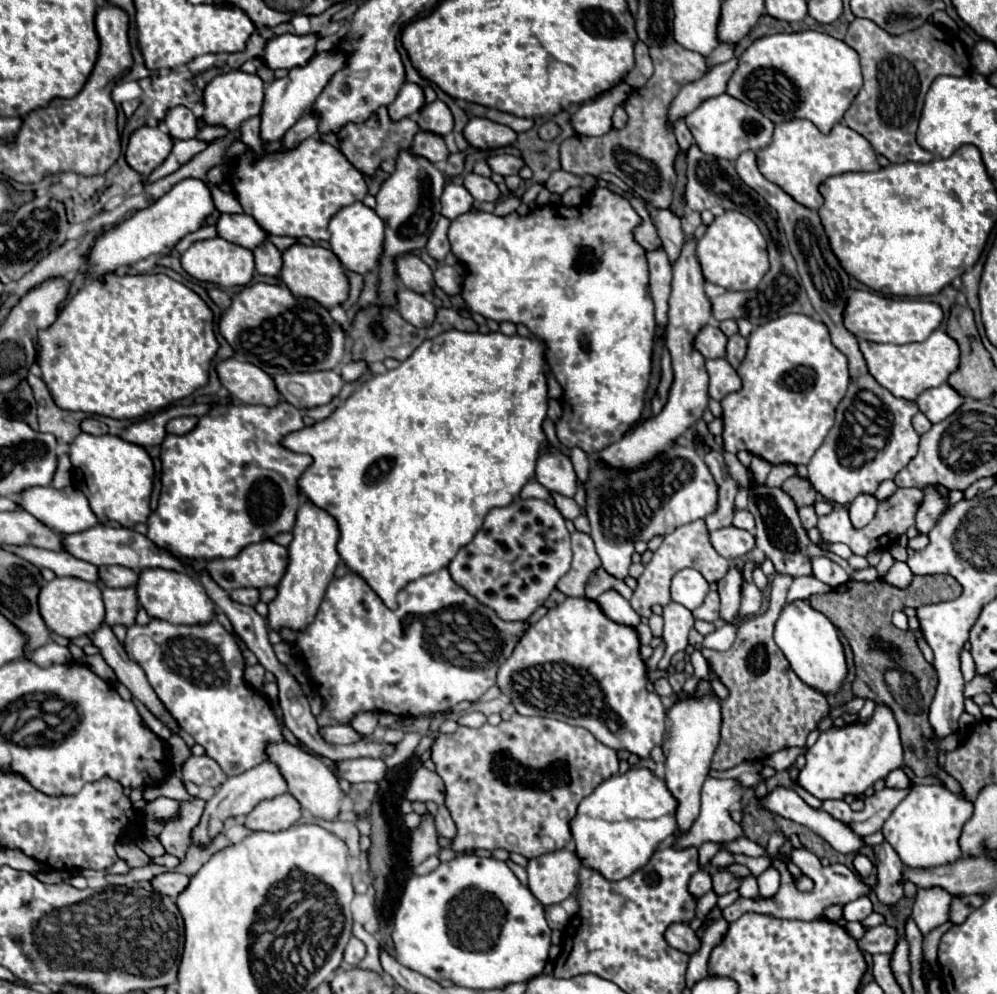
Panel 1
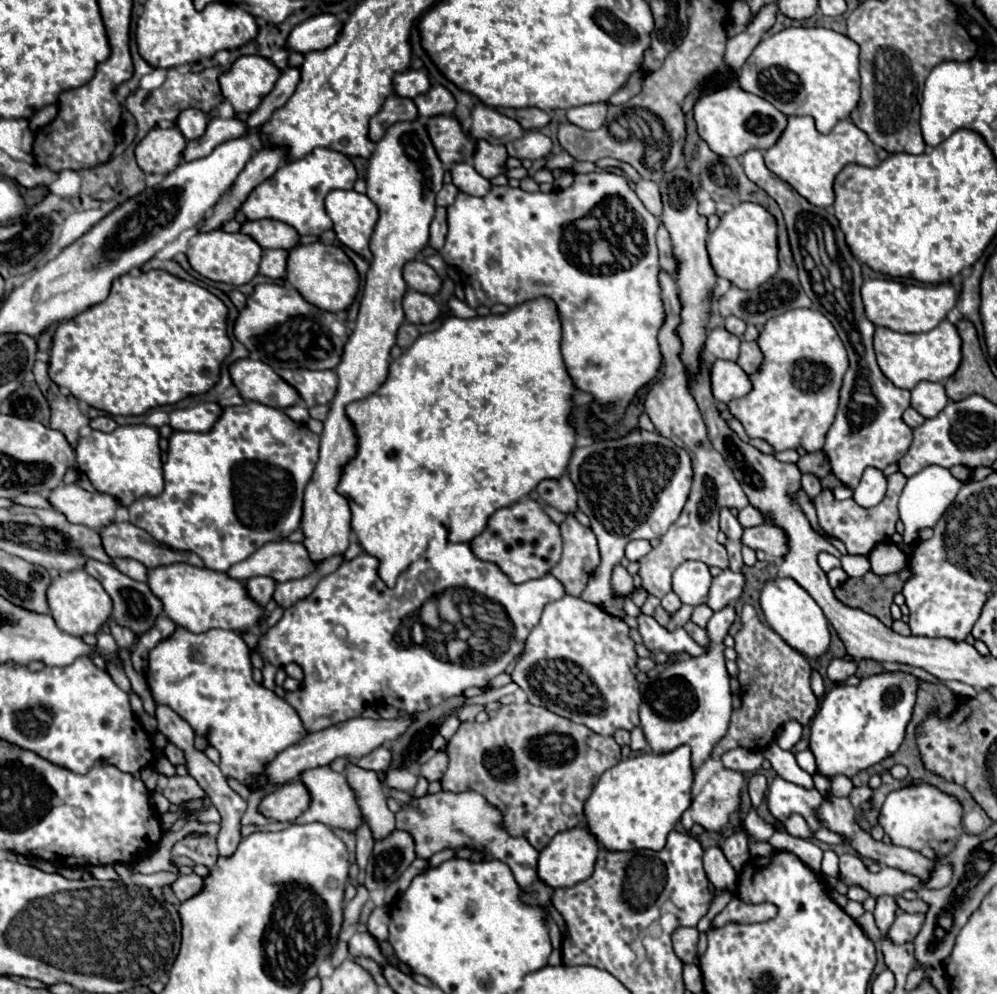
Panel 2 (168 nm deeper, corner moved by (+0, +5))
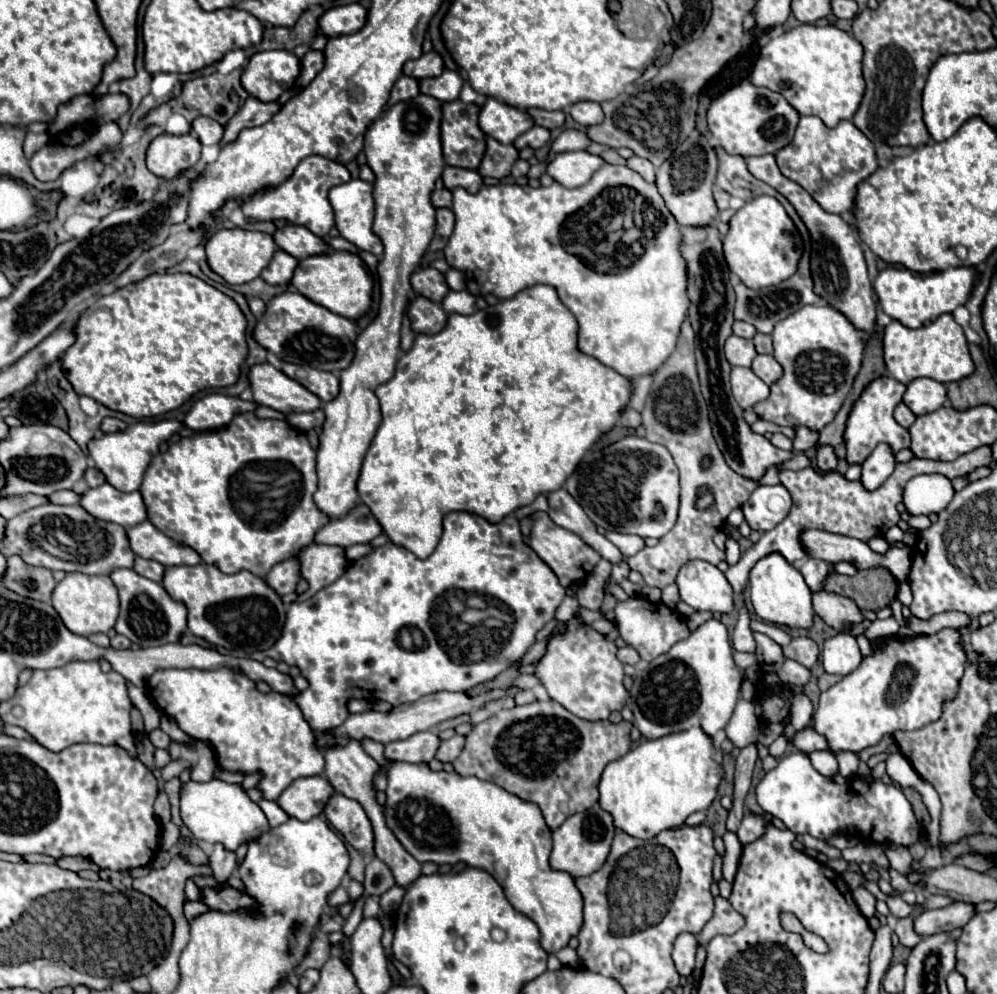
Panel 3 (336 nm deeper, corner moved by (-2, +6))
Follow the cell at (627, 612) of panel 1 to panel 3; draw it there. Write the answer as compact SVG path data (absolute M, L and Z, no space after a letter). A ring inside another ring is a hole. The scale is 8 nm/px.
M626 436L620 442L598 450L596 454L586 452L586 456L580 462L580 468L576 468L570 480L566 480L564 488L582 506L582 510L590 516L590 520L596 526L602 526L604 530L638 534L642 538L646 536L662 538L666 532L672 530L678 516L678 492L680 492L678 468L664 446L650 444L646 438L638 438L638 436Z

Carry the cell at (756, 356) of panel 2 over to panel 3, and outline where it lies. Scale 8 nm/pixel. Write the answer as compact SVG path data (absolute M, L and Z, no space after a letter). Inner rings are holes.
M758 354L754 364L752 364L752 370L758 378L762 378L768 386L778 382L780 376L782 376L782 366L768 354Z

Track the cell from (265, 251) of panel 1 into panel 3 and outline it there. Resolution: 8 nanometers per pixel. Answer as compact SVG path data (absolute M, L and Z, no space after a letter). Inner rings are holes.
M278 250L274 254L274 258L270 260L270 264L262 270L260 278L272 286L276 284L288 284L292 280L294 268L298 266L298 260L290 254L286 254L284 250Z

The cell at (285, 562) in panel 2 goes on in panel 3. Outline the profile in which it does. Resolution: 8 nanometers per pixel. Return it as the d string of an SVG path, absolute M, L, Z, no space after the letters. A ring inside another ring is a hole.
M312 544L310 548L304 548L298 558L302 560L302 576L308 580L309 589L299 595L297 602L311 598L314 592L338 580L350 564L346 558L346 548L342 546Z

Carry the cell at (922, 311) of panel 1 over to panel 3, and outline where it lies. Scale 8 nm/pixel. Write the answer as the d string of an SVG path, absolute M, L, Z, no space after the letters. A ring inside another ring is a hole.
M960 266L932 274L918 274L908 268L886 268L876 276L874 292L884 314L900 320L908 328L920 328L934 322L940 314L954 312L954 308L966 304L976 280L978 272L974 266Z

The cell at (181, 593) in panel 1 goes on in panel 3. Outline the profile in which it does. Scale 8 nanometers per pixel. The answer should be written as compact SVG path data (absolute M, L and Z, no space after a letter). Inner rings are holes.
M196 564L196 566L172 566L166 570L162 586L174 600L182 600L188 606L188 630L192 636L206 640L214 648L226 648L236 654L254 654L264 652L276 644L276 640L282 636L282 626L286 620L286 608L282 598L272 590L266 580L250 574L250 572L238 572L238 574L224 574L216 566L208 564Z

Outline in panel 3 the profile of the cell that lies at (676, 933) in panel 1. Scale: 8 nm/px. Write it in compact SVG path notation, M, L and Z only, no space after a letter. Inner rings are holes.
M680 934L674 942L674 950L672 950L672 960L676 970L682 976L690 976L696 964L696 948L698 948L698 940L694 934Z

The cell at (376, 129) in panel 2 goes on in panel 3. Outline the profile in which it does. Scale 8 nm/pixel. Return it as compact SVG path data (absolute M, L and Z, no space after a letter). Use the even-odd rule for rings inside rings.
M400 76L392 88L392 96L390 96L388 104L396 104L398 100L408 100L408 98L414 98L418 94L420 94L418 80L412 76Z

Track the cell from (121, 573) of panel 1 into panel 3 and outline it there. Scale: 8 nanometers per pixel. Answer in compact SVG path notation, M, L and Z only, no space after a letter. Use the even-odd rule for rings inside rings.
M136 558L134 570L136 570L140 576L144 576L144 578L150 578L150 580L154 580L154 582L162 582L166 566L162 566L162 564L160 564L160 562L156 562L156 560Z

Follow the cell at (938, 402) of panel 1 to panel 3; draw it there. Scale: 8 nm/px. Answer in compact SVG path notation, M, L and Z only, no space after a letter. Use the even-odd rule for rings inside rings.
M916 378L906 386L902 402L916 414L938 410L946 402L946 386L932 378Z

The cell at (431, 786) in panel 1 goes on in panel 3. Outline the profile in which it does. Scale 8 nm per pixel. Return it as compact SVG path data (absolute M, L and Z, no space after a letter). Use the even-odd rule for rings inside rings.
M456 734L450 740L444 740L440 744L436 758L442 760L442 762L454 762L458 758L458 754L462 752L462 748L464 748L464 736L458 736Z

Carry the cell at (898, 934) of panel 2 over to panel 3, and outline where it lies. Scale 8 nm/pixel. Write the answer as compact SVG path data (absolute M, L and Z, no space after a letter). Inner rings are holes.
M954 902L946 908L938 908L938 910L926 910L922 912L916 922L914 928L918 934L940 934L940 932L950 932L954 928L962 928L964 924L968 924L968 920L976 914L974 904L968 902Z

